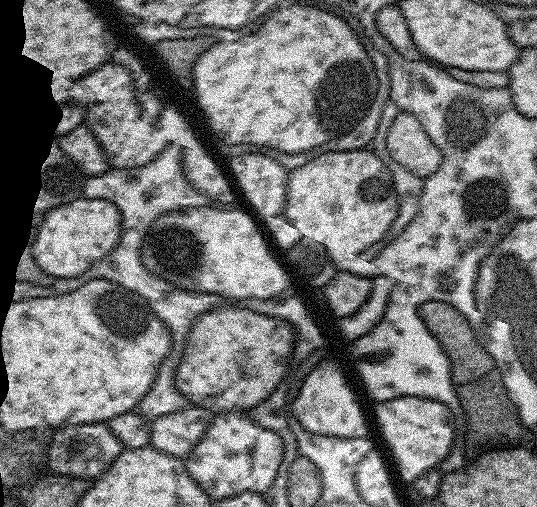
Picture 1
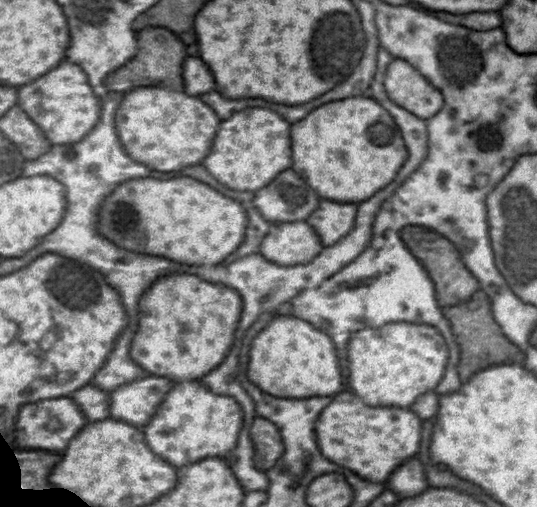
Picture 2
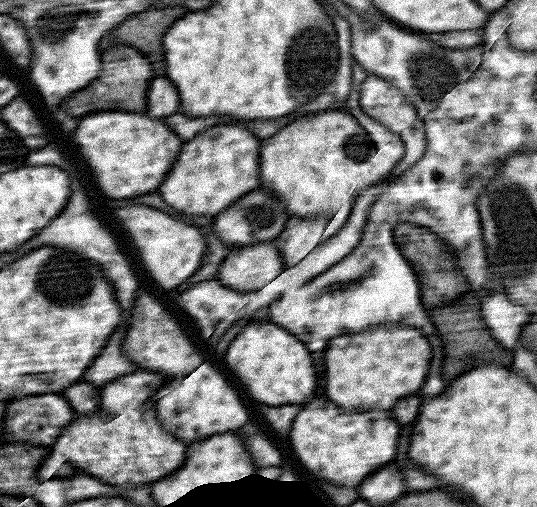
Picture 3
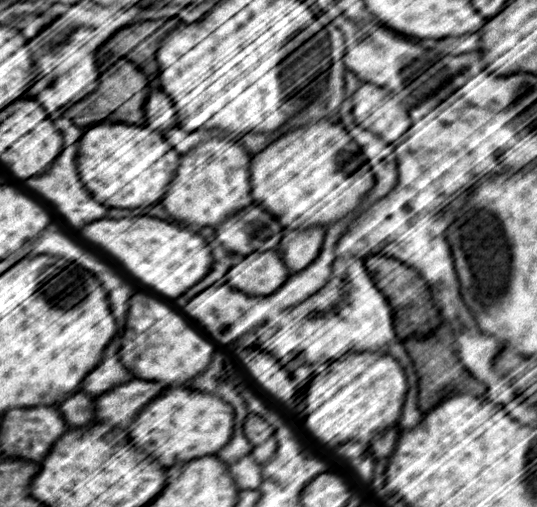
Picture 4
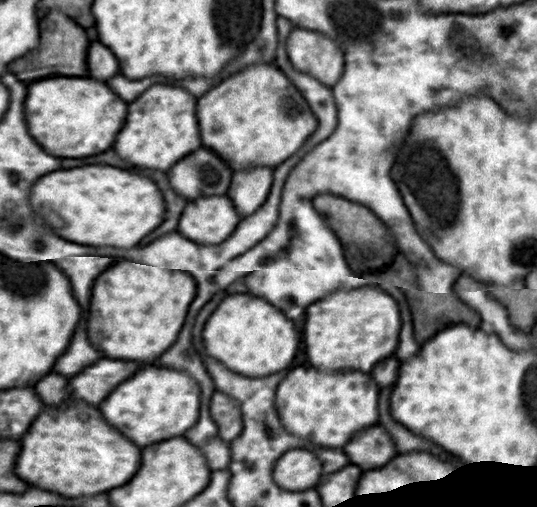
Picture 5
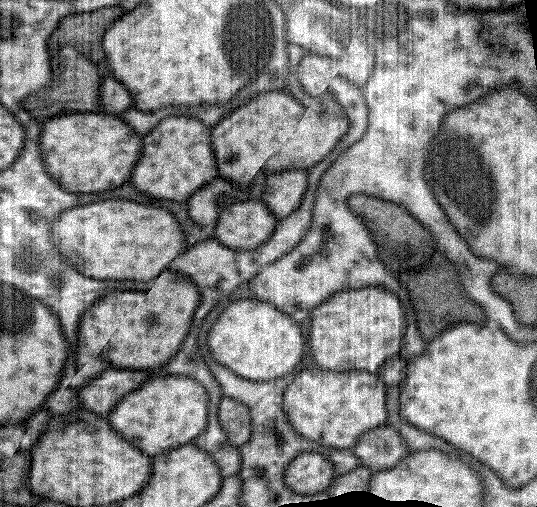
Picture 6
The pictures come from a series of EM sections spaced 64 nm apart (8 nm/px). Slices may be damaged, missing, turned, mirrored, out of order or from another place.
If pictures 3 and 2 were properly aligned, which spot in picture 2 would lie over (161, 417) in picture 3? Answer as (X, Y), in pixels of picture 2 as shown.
(151, 439)

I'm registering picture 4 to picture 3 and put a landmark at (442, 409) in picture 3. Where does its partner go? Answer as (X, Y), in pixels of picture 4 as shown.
(418, 444)

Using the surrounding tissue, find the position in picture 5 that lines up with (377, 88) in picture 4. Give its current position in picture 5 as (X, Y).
(310, 35)

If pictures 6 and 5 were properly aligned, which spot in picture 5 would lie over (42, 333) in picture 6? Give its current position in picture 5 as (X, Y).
(54, 295)

